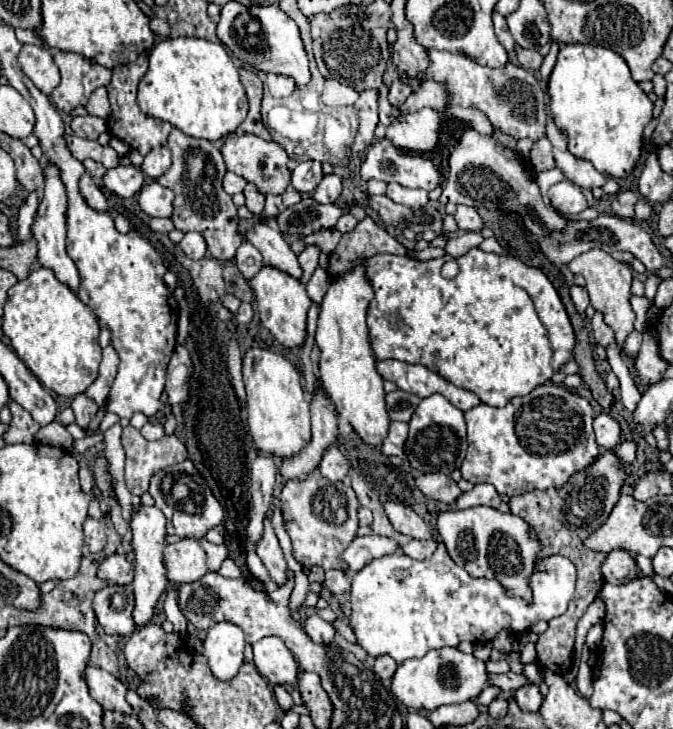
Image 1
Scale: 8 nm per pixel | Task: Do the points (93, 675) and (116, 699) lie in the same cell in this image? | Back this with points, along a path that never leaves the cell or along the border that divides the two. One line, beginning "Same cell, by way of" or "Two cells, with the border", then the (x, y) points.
Same cell, by way of (103, 690)

